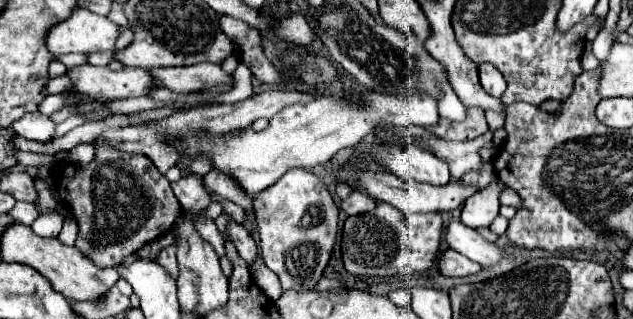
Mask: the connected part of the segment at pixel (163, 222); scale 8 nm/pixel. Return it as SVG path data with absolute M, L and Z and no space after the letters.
M105 141L95 145L95 159L91 163L83 167L73 165L71 161L55 163L51 177L59 197L69 205L77 219L79 235L75 247L101 269L119 265L123 257L169 233L183 213L171 183L157 173L157 167L149 157L119 151Z

